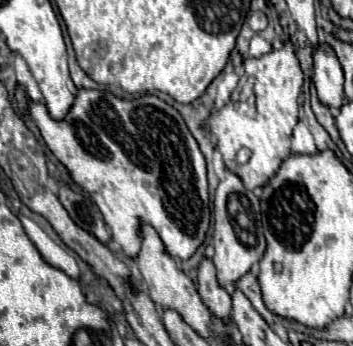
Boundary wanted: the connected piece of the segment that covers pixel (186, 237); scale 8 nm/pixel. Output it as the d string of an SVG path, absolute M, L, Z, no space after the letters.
M78 90L74 106L64 120L52 120L44 104L34 102L30 102L30 114L50 152L66 166L72 180L88 192L102 212L102 218L108 224L114 242L120 244L126 260L138 256L142 244L140 228L144 224L156 230L164 250L172 258L188 260L202 246L210 226L206 162L178 110L152 94L136 100L122 100L102 90Z

